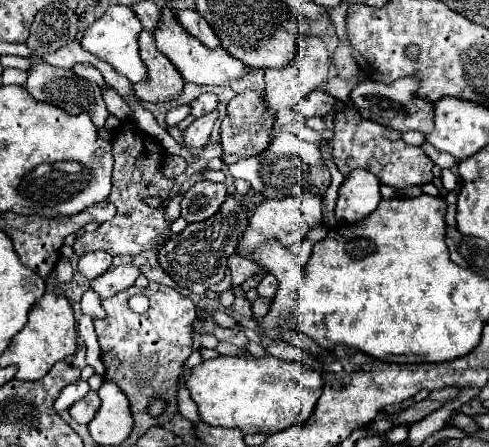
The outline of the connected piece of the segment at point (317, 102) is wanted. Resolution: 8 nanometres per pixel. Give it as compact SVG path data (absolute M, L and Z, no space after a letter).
M316 89L316 91L312 91L306 99L302 99L296 107L294 107L294 111L298 111L300 115L304 115L304 117L324 117L324 115L328 115L330 111L334 111L336 109L336 99L334 97L330 97L326 91L320 91L320 89Z

